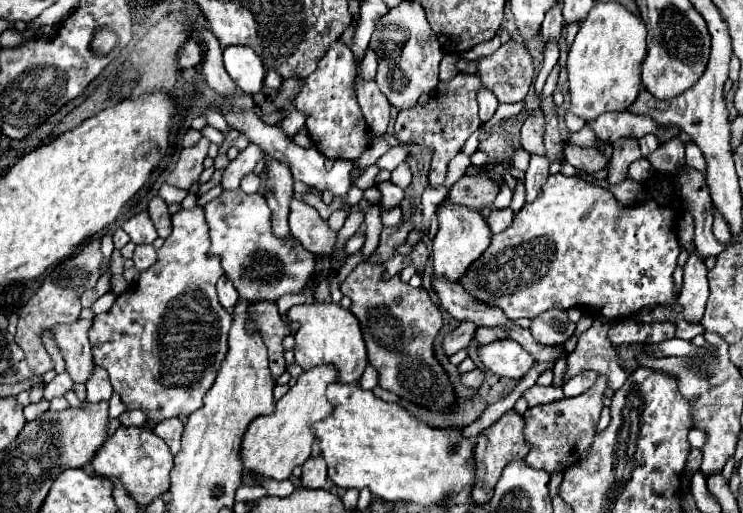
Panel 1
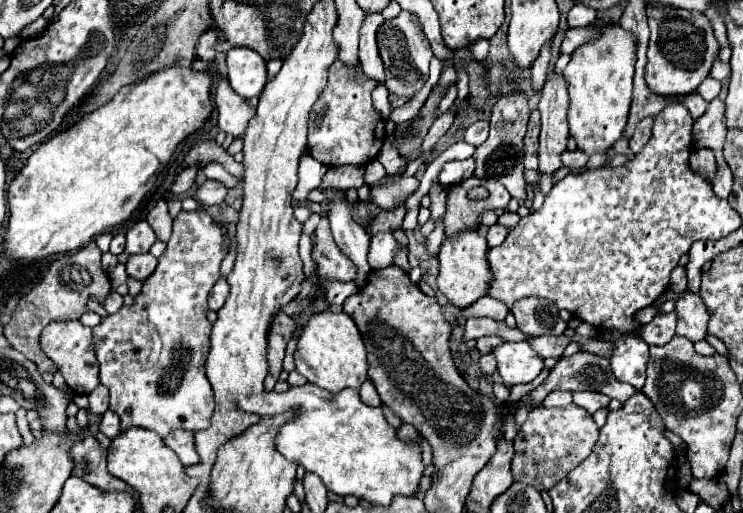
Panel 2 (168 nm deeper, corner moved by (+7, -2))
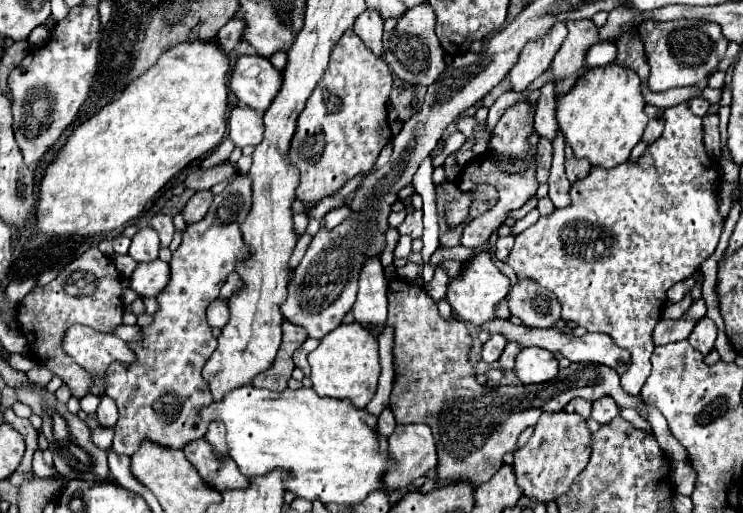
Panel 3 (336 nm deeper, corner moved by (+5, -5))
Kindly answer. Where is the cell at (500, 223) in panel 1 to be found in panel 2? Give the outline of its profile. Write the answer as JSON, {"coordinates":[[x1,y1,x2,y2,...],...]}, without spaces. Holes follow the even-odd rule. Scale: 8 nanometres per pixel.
{"coordinates":[[499,223,487,227,487,241,489,241,489,247,501,245,501,243,505,241,505,237,507,237,507,231,509,231,509,229,503,227,503,225,499,225]]}

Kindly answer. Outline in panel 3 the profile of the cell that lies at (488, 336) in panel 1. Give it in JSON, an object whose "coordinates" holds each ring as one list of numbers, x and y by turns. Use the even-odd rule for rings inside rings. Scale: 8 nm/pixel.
{"coordinates":[[493,334,485,344,483,344,483,360,487,364,493,364,499,360,499,354,503,354,507,340,503,338,503,334]]}

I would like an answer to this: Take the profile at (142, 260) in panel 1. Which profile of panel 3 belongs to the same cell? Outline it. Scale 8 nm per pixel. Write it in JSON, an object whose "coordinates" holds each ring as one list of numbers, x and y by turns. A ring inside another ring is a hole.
{"coordinates":[[163,260,139,264,131,276,131,288,139,296,157,296,169,284,169,264]]}

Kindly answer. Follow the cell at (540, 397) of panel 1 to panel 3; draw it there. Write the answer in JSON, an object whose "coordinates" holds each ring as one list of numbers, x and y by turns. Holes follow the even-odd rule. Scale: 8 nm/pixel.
{"coordinates":[[575,398,567,404,567,412,577,412,583,418,589,418,591,416,591,402,585,398]]}

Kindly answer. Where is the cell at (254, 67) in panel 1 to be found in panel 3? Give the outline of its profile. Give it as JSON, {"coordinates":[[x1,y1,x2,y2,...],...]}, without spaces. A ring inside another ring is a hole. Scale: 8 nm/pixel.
{"coordinates":[[259,54,241,56,231,76,231,90,241,104,265,112,283,84,281,72]]}

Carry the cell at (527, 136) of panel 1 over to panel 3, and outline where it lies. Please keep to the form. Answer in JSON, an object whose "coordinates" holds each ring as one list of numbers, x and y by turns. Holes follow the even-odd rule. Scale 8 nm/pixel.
{"coordinates":[[541,138,539,140,539,150,537,150,537,180,541,184,545,184,547,178,549,178,551,158,553,158,553,146,547,138]]}

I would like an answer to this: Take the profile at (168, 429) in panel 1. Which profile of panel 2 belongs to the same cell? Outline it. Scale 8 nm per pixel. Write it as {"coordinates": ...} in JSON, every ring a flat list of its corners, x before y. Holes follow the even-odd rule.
{"coordinates":[[177,429,177,431,173,431,173,435,163,437,163,443,177,453,177,457,181,459,183,465,193,465,199,461,195,447,193,447,193,433,191,431]]}

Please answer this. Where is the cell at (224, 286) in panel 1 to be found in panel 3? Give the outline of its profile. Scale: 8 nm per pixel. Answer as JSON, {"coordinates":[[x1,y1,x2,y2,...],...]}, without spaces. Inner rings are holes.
{"coordinates":[[215,300,207,308,207,322,213,328,223,328,229,322,229,308,223,300]]}

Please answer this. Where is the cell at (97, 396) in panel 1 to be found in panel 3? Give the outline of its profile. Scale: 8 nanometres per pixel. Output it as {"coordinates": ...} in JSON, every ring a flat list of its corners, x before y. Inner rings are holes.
{"coordinates":[[101,396,101,404,97,408,97,418,101,426,109,426,113,428,117,422,117,406,109,396]]}

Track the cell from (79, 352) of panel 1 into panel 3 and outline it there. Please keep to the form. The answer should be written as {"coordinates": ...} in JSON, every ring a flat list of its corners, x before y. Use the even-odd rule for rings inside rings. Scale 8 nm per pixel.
{"coordinates":[[71,326,63,338,63,350,85,370,95,374,95,386,91,394,103,394,103,374,115,360,121,364,133,364,135,352,129,344,113,334,101,334,87,326]]}

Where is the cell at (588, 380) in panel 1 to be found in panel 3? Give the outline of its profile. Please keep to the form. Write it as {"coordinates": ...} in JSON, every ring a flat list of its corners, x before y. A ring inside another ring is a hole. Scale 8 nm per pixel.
{"coordinates":[[599,398,593,402,593,412,591,418,597,420,599,424,607,424,609,420,613,420,619,414,619,406,615,404,613,398]]}

